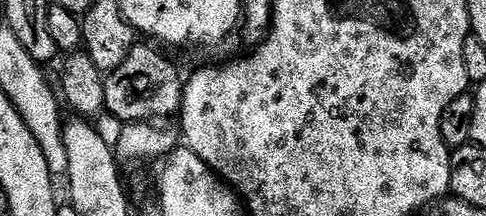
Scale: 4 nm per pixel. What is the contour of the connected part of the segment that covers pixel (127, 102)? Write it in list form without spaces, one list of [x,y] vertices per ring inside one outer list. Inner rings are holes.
[[[138,44],[105,77],[106,100],[104,109],[109,115],[117,117],[122,123],[148,122],[155,123],[157,120],[168,120],[172,114],[179,115],[180,105],[184,99],[185,79],[180,78],[180,70],[164,54],[155,50],[155,45],[144,46]]]

